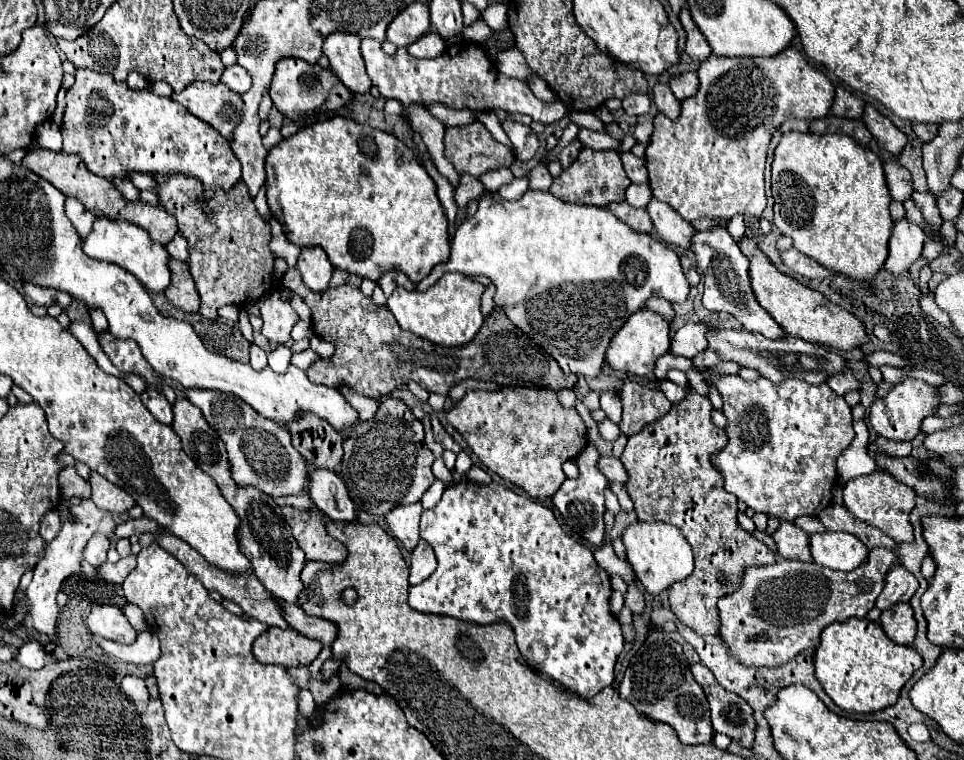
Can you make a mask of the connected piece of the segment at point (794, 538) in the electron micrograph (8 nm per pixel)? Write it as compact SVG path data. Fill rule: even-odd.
M781 521L779 529L773 533L773 539L777 543L779 555L783 555L785 559L813 563L813 557L809 551L809 535L803 529L799 529L795 523Z

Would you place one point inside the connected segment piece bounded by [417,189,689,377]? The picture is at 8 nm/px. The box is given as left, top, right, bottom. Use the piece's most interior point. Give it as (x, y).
(567, 275)

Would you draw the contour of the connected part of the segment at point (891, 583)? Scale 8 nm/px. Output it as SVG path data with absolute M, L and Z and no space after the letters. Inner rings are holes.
M899 565L899 567L895 567L895 571L887 573L885 589L877 597L875 605L881 611L885 611L885 609L889 609L891 605L897 605L897 603L909 603L909 599L917 591L917 587L919 587L917 579L905 567Z

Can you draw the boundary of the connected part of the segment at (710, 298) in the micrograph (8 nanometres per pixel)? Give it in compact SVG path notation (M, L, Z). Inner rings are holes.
M719 227L715 231L699 231L695 235L695 243L691 249L697 257L699 267L703 269L703 279L705 279L703 307L705 309L725 311L733 315L743 325L743 329L761 333L767 339L785 339L785 331L773 321L773 317L755 299L755 293L751 289L751 279L749 279L747 257L739 251L737 243L733 241L733 237L727 233L725 227Z

